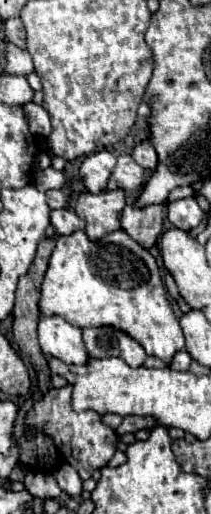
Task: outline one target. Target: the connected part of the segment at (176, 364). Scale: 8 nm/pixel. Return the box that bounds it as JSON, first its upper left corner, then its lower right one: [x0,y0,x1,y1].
[170,351,190,371]

